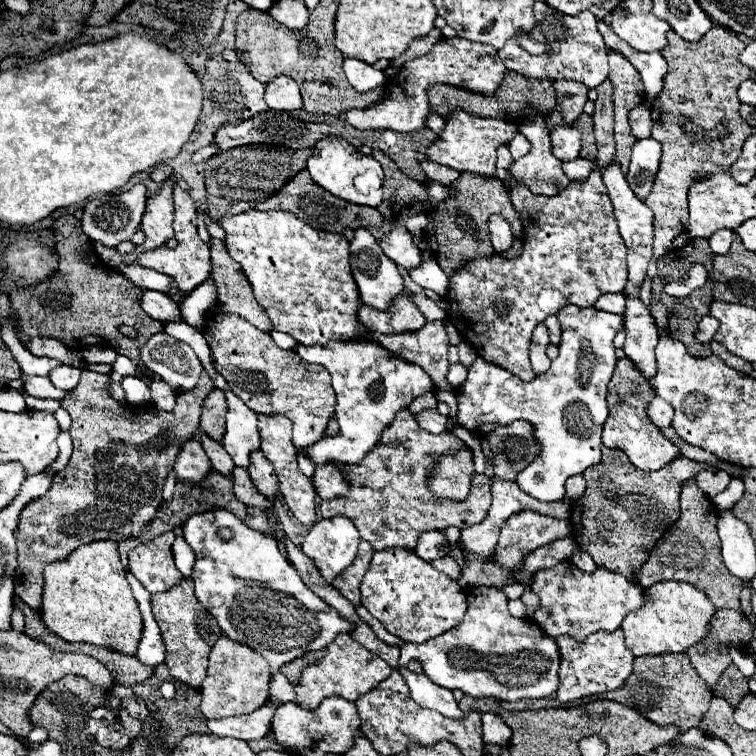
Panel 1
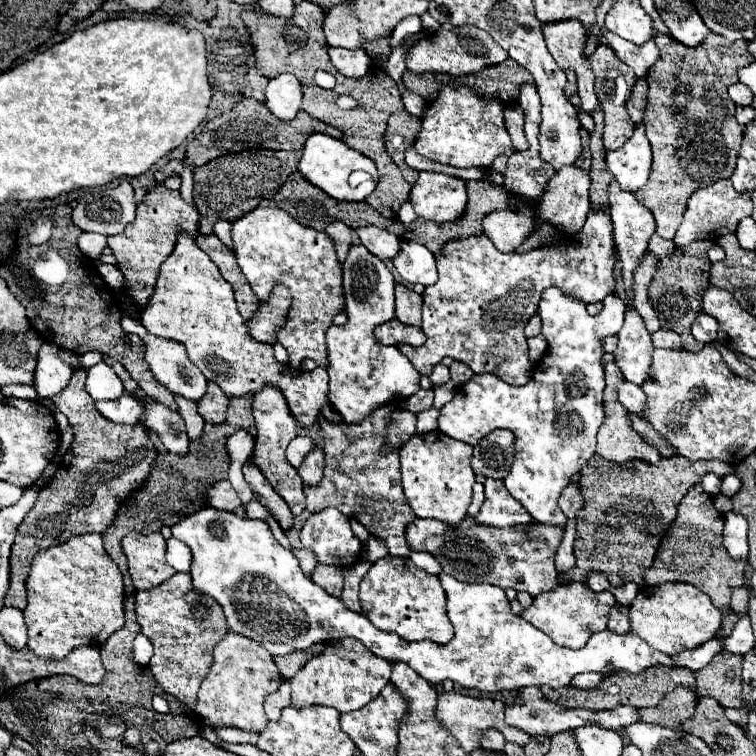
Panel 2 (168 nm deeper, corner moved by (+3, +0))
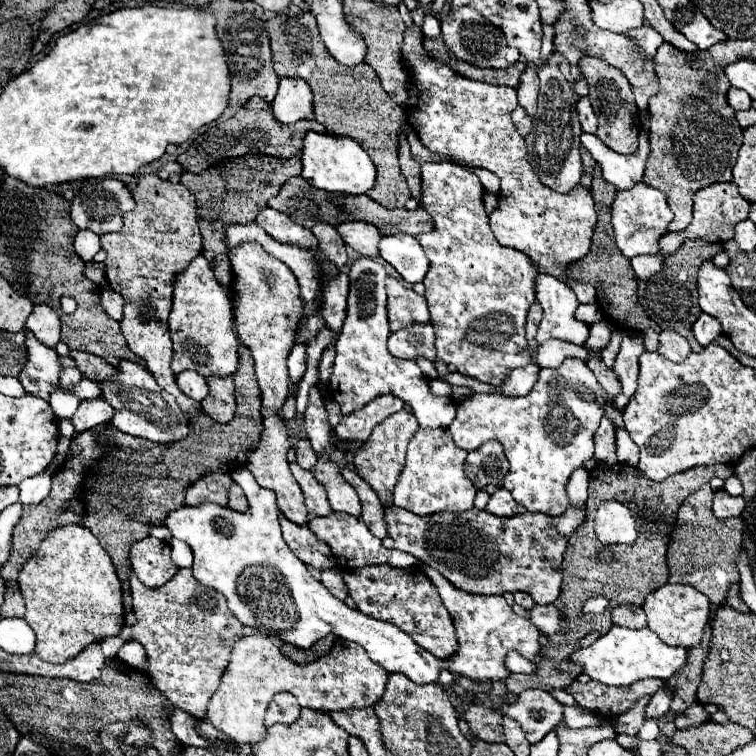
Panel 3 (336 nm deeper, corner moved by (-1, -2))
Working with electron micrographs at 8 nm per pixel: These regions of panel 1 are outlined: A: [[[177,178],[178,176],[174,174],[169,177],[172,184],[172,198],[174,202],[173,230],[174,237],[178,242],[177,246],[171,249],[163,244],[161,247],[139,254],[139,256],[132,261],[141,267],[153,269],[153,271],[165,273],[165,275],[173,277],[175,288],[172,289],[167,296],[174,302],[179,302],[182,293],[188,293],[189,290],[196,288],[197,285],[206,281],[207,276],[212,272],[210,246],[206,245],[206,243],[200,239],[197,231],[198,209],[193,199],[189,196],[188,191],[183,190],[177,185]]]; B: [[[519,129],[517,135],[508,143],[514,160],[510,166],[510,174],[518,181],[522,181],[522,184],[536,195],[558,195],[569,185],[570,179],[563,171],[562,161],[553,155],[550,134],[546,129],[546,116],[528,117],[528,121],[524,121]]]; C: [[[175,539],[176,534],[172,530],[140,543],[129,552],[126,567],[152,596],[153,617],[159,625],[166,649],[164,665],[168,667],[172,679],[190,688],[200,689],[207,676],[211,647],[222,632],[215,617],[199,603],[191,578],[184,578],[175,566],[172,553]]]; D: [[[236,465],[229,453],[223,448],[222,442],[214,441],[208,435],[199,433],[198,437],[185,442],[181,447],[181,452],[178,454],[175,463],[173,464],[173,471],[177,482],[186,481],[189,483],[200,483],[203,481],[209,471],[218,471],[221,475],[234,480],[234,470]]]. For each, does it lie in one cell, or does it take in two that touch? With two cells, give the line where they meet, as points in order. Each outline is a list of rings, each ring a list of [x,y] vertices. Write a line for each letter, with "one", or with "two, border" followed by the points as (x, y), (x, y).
A: one
B: two, border (519, 130), (529, 141), (530, 148), (526, 153), (514, 160)
C: two, border (183, 577), (174, 587), (162, 592), (156, 592), (152, 596)
D: two, border (198, 436), (204, 453), (212, 469)

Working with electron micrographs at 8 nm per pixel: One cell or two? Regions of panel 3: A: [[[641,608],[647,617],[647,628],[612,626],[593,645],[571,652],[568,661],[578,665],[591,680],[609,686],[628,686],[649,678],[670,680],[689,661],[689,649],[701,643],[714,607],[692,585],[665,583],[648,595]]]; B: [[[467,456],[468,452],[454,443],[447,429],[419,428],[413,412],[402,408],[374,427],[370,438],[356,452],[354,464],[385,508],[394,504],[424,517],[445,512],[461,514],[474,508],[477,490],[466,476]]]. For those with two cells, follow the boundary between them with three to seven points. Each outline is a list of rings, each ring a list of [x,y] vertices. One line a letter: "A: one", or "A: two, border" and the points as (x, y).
A: two, border (647, 628), (665, 644), (681, 646), (688, 650)
B: two, border (418, 427), (407, 445), (403, 466), (393, 486), (393, 503)

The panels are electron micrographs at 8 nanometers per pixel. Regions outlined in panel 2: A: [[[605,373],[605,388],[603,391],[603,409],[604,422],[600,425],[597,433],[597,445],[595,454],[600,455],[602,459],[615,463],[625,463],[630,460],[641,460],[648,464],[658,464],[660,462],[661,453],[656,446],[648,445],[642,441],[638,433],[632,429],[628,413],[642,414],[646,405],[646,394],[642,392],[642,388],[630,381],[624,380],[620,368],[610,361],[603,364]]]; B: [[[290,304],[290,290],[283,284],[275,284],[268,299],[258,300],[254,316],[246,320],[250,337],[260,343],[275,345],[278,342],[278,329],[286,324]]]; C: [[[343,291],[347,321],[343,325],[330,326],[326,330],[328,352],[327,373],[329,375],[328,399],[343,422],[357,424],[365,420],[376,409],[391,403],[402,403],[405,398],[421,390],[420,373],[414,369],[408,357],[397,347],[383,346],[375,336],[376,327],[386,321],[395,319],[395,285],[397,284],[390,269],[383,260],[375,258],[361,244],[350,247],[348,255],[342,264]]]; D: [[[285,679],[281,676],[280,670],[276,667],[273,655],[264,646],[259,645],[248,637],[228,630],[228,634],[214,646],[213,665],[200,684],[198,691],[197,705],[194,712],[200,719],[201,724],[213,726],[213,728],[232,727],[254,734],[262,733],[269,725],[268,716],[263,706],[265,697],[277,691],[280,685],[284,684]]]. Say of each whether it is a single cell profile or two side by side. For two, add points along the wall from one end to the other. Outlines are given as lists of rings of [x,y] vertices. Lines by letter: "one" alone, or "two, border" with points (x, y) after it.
A: two, border (623, 379), (615, 388), (615, 393), (616, 399), (628, 412)
B: one
C: one
D: one

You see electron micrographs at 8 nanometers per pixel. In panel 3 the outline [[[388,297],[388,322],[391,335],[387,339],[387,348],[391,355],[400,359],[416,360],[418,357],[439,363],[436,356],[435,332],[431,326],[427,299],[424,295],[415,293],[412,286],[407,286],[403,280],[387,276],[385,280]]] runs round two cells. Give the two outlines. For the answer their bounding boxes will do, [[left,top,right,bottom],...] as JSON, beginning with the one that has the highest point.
[[385,276,431,332],[387,324,439,363]]

